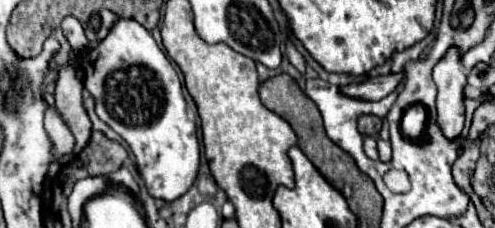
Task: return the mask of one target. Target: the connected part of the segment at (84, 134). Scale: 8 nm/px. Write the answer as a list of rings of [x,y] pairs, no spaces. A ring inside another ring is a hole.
[[[64,66],[60,68],[56,86],[56,110],[76,138],[72,152],[82,152],[90,138],[90,118],[82,106],[82,70]]]

